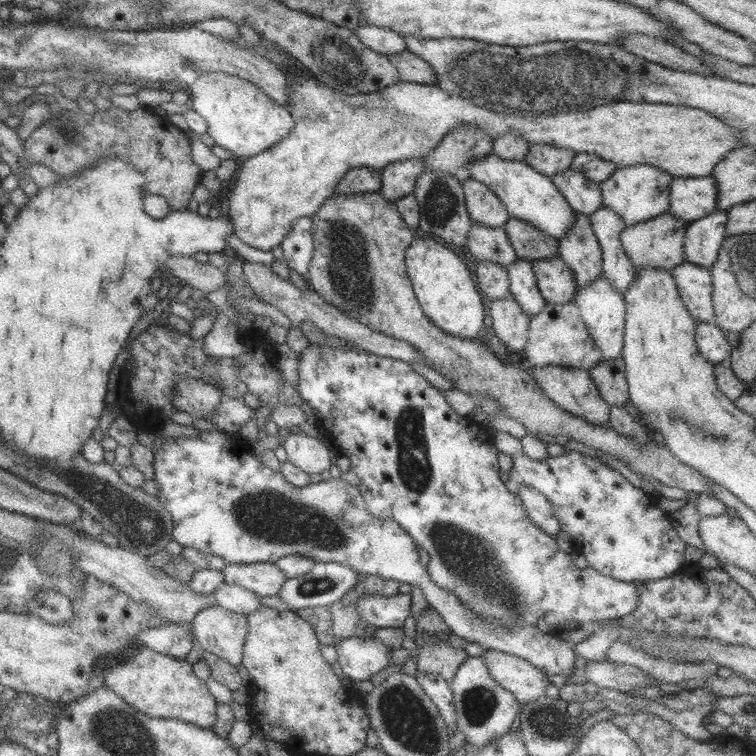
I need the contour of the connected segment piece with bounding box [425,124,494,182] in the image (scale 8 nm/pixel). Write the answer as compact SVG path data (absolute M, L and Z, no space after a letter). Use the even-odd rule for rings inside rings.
M458 126L446 133L438 147L434 149L432 159L428 157L425 168L434 172L448 172L461 182L470 179L466 166L470 160L478 160L493 152L494 138L476 126Z

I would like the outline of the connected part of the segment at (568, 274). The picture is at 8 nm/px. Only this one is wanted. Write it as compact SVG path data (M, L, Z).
M559 257L536 260L531 264L538 288L548 304L564 304L575 298L578 286L574 272Z

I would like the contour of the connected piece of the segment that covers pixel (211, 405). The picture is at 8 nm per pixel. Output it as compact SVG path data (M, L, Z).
M180 375L172 402L178 410L188 412L190 416L210 420L218 403L222 399L222 389L202 379Z

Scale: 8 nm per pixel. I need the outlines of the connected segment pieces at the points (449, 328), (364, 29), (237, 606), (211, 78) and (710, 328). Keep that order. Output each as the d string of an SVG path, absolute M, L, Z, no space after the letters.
M415 236L405 253L405 264L425 316L443 332L462 339L477 339L484 325L484 306L470 270L452 250L433 239Z
M362 22L354 28L354 33L368 48L386 56L406 50L406 39L390 28L380 28Z
M226 582L218 585L218 587L214 589L213 594L216 602L222 608L237 612L238 614L247 615L248 613L258 611L260 607L264 606L264 604L260 602L260 596L255 594L255 592Z
M207 73L198 78L192 85L190 92L190 106L208 123L208 135L211 136L215 144L230 150L238 161L257 155L286 138L290 130L294 128L296 122L290 116L290 111L272 100L260 87L248 82L238 76L226 73Z
M714 322L698 323L695 331L695 340L700 354L711 363L727 363L730 359L733 346Z

